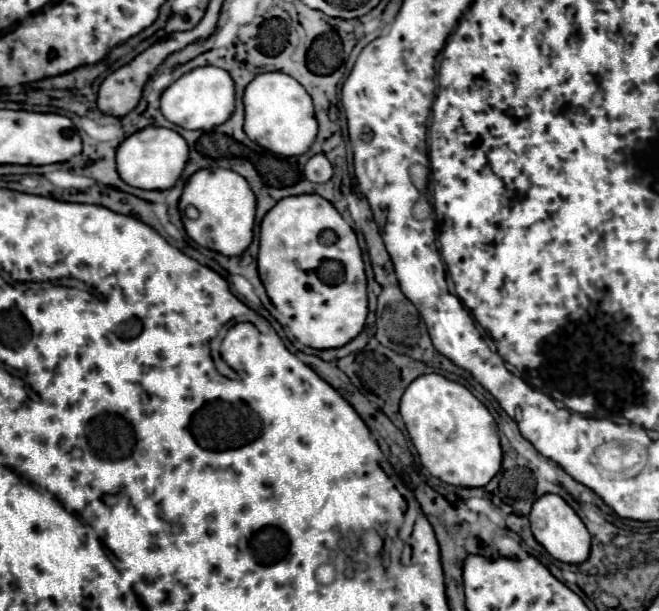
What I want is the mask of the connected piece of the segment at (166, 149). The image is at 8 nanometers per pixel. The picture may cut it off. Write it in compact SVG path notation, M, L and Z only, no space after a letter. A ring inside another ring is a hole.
M147 126L129 138L125 138L119 148L117 148L117 172L123 182L135 188L143 190L167 190L171 188L187 162L187 142L169 128L157 128L157 126Z

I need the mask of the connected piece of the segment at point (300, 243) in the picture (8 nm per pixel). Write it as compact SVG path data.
M299 194L279 200L261 220L257 268L267 296L275 307L272 316L283 327L288 326L295 339L309 348L339 348L353 340L365 326L367 292L363 258L357 236L341 218L335 206L319 194Z

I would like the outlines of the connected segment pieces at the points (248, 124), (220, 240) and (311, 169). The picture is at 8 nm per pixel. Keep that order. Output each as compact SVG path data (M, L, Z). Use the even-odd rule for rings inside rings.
M283 72L257 74L245 88L245 134L259 146L279 156L299 156L309 150L317 136L317 120L313 116L311 96L299 82Z
M227 168L197 170L187 178L183 186L179 212L183 212L187 204L193 204L199 210L197 220L183 218L185 232L199 246L221 252L225 256L239 256L251 244L253 224L255 224L255 194L249 188L247 180L237 172Z
M315 154L305 164L305 178L311 182L327 182L331 174L333 174L333 168L325 158L325 154Z

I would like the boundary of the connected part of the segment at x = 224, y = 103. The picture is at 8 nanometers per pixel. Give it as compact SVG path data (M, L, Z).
M215 66L193 68L161 94L161 114L169 122L187 130L211 130L223 124L231 116L233 108L235 108L233 80L229 72Z

